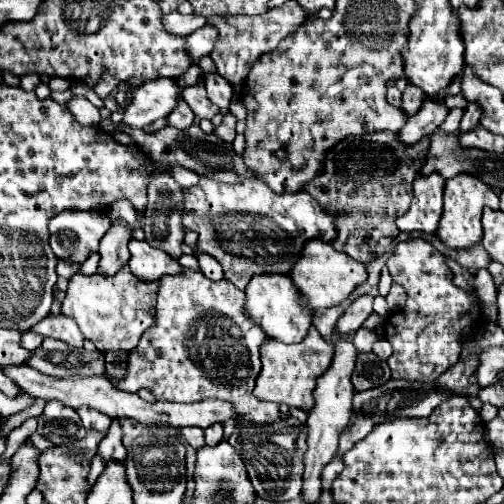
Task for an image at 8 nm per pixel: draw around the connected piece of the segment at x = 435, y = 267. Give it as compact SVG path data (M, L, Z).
M409 239L395 247L387 259L389 273L397 285L407 291L407 305L403 311L387 317L383 331L393 345L393 355L387 359L393 379L407 381L435 381L461 357L461 331L479 321L483 325L479 299L467 295L453 285L453 273L427 241Z

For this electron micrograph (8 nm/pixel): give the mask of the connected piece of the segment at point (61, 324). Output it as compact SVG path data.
M63 313L43 319L33 331L41 333L45 337L51 337L51 339L65 341L69 345L83 345L83 335L81 335L77 323L69 317L65 317Z

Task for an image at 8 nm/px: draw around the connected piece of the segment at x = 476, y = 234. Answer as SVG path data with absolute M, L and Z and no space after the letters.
M461 173L459 177L453 177L445 183L445 207L437 229L437 239L443 241L451 249L471 249L481 243L483 227L481 227L481 213L483 207L499 209L499 197L493 193L491 187L483 185L477 177L467 177L467 173Z

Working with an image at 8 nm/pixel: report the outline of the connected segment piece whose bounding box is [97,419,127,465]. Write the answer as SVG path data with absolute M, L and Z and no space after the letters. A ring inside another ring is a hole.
M113 419L111 427L109 427L105 439L99 443L99 451L97 451L97 455L103 459L103 465L107 465L111 461L115 461L115 463L125 461L127 451L125 451L123 443L121 443L121 435L123 435L123 429L121 429L119 421Z

